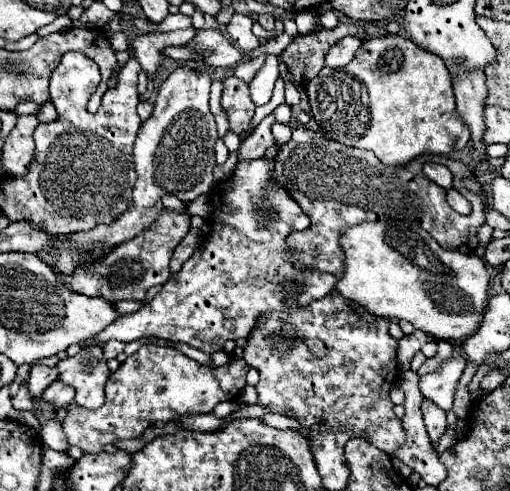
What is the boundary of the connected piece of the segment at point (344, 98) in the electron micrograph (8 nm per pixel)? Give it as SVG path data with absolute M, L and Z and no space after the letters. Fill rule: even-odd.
M384 35L364 41L344 69L324 67L306 85L306 93L312 107L310 113L326 137L344 145L368 149L388 167L404 167L424 153L448 155L466 147L470 141L470 131L456 113L452 77L444 61L402 35Z

